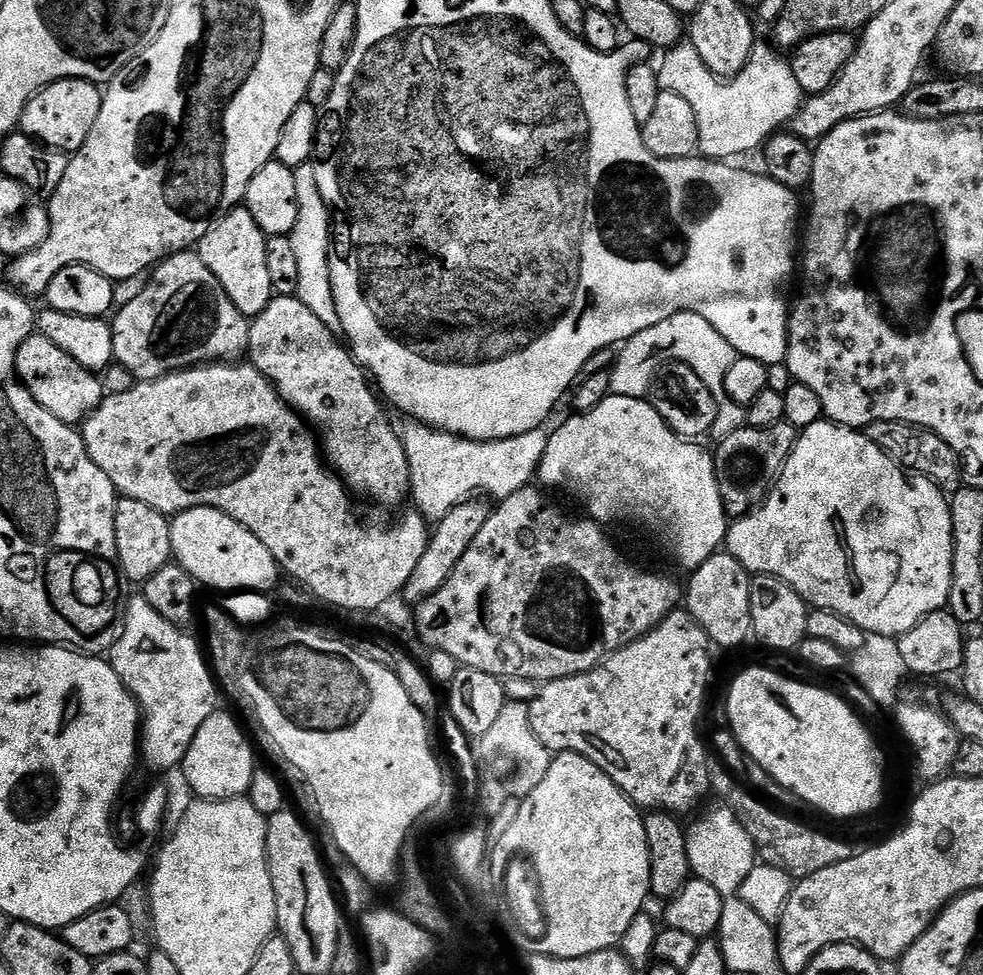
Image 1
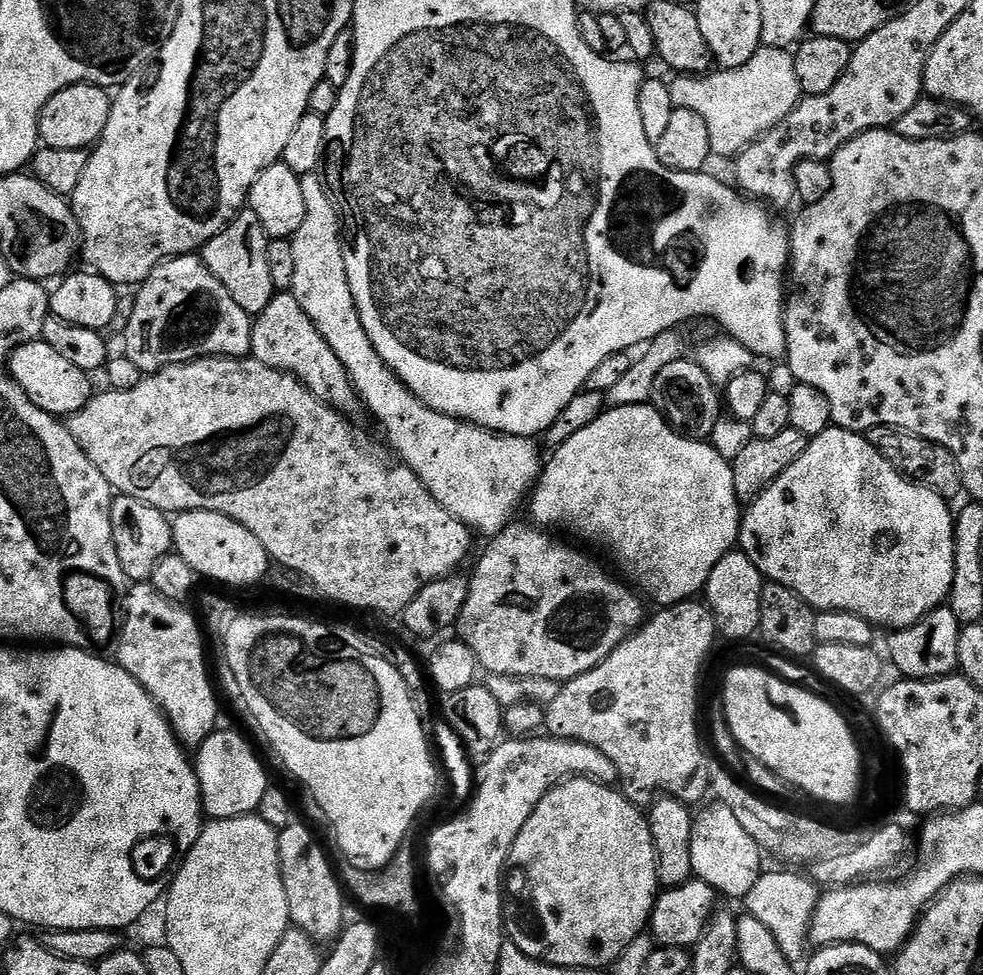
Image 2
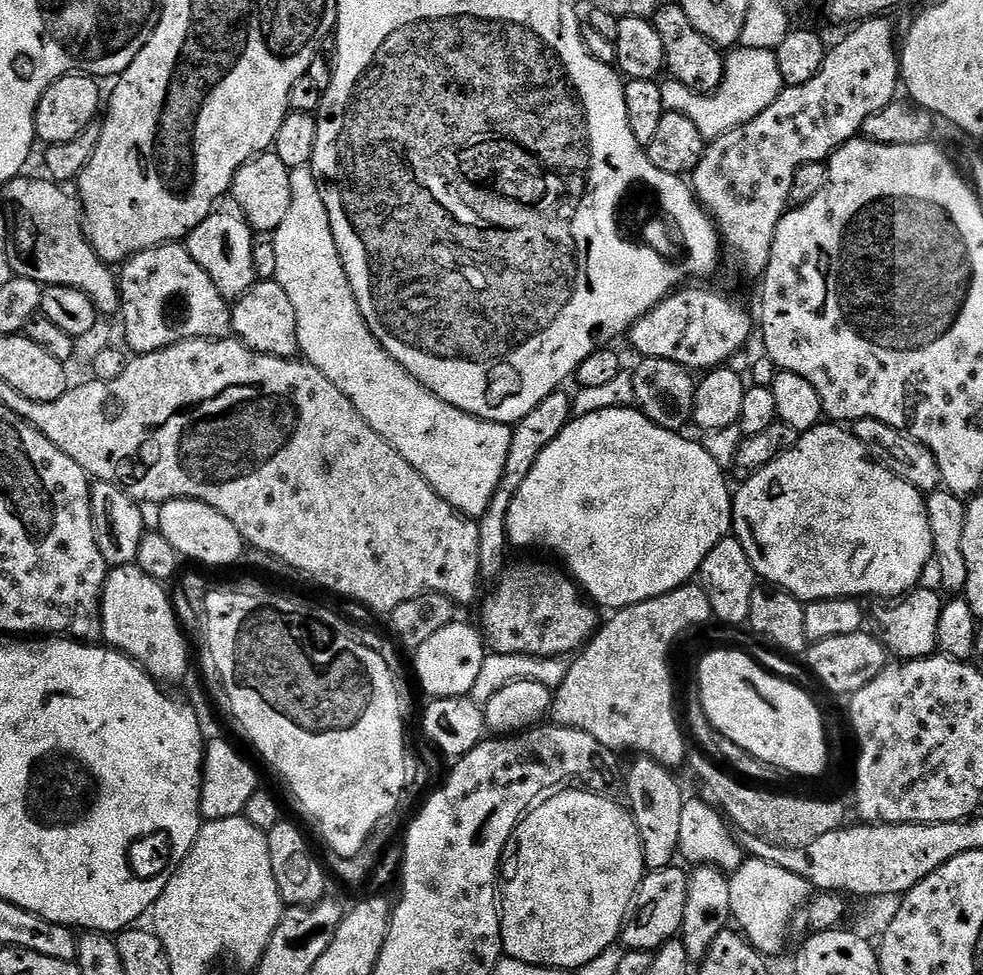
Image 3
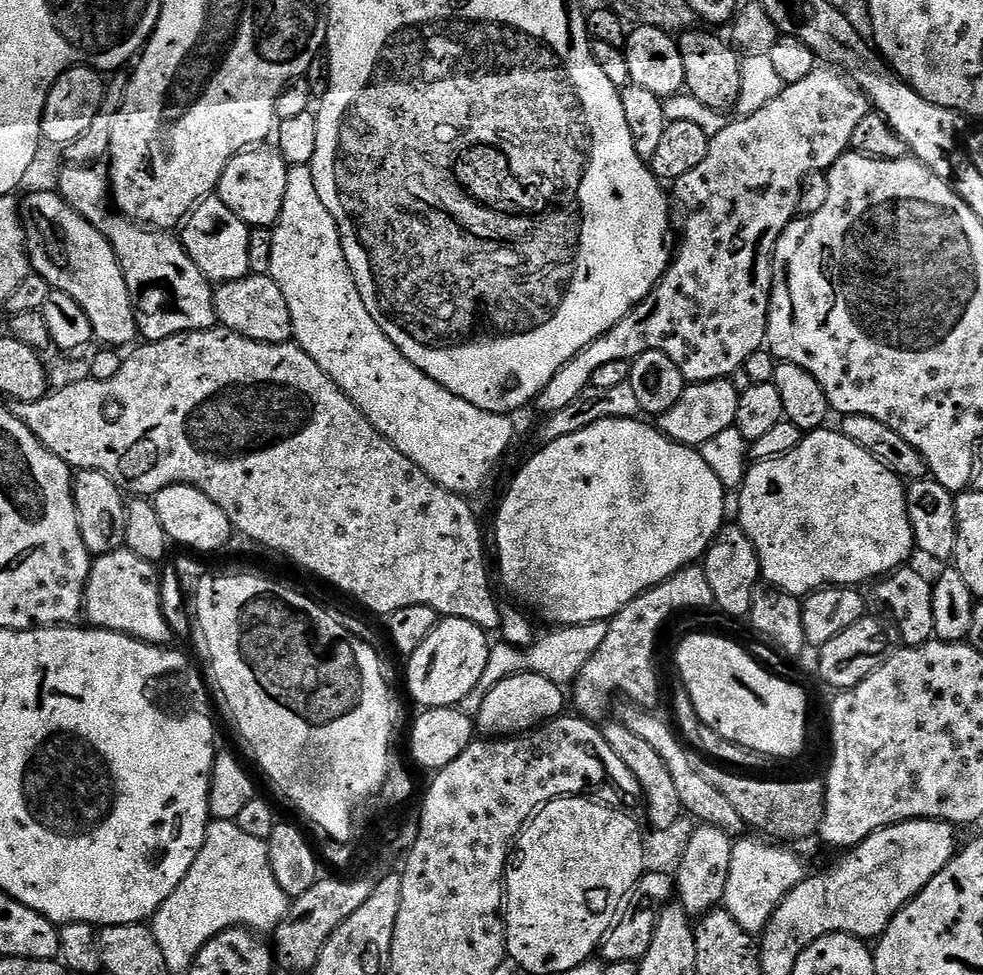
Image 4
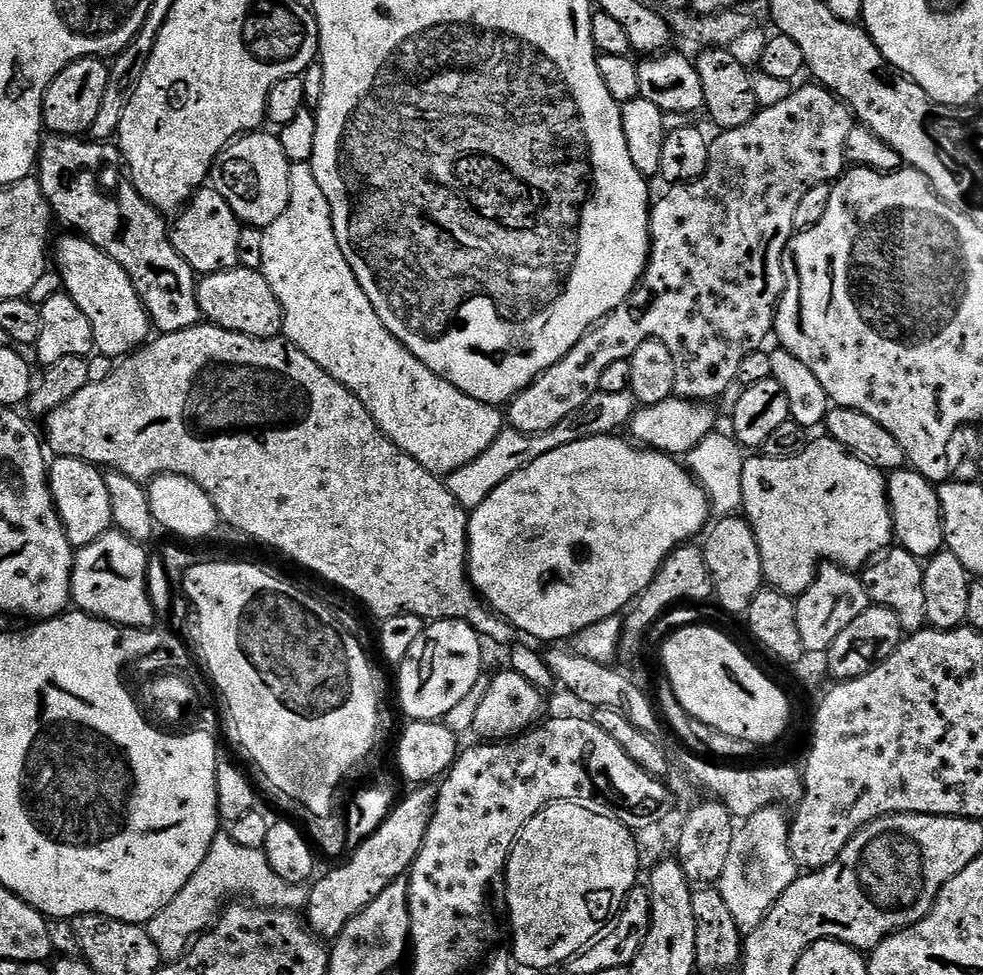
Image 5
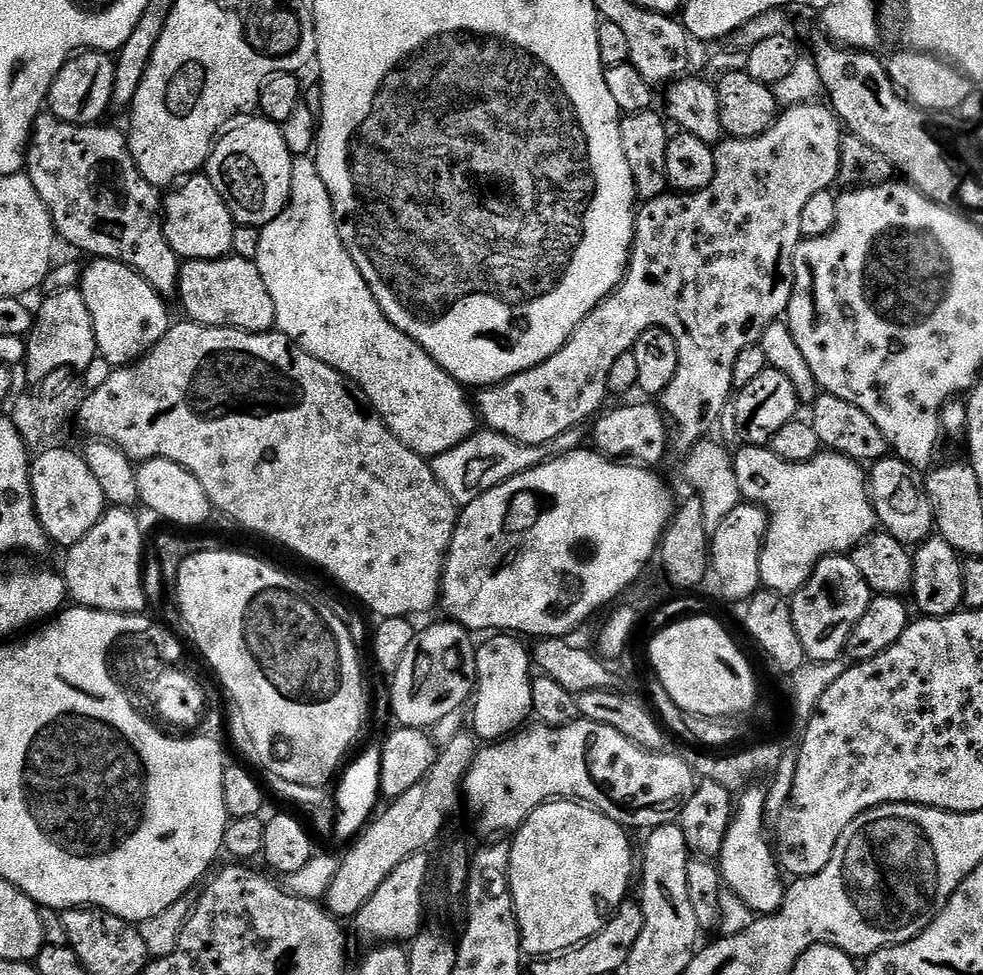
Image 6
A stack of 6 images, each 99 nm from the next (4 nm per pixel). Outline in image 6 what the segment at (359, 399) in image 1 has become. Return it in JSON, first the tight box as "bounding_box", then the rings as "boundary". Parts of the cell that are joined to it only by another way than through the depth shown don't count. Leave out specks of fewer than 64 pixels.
{"bounding_box":[178,254,276,332],"boundary":[[[229,254],[222,260],[189,260],[181,263],[178,297],[189,321],[211,328],[237,328],[243,332],[271,332],[276,328],[274,302],[258,266]]]}

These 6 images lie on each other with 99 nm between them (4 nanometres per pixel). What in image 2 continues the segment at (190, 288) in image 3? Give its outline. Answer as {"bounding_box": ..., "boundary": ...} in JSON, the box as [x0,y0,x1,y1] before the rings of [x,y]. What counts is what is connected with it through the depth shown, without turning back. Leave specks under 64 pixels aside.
{"bounding_box":[122,254,253,374],"boundary":[[[189,254],[186,256],[174,256],[164,260],[161,264],[157,264],[156,268],[153,269],[147,278],[139,285],[132,304],[133,310],[128,313],[126,328],[122,331],[122,338],[124,338],[124,348],[122,348],[122,352],[123,355],[130,358],[130,362],[134,362],[134,366],[138,366],[138,370],[142,374],[159,372],[161,368],[168,368],[171,364],[184,364],[188,360],[206,356],[244,358],[252,351],[253,317],[246,310],[242,310],[242,306],[238,306],[238,302],[234,302],[234,298],[230,298],[230,290],[226,290],[226,286],[222,286],[222,282],[218,282],[218,278],[214,278],[214,274],[210,274],[210,270],[204,265],[203,259],[201,259],[199,255]]]}

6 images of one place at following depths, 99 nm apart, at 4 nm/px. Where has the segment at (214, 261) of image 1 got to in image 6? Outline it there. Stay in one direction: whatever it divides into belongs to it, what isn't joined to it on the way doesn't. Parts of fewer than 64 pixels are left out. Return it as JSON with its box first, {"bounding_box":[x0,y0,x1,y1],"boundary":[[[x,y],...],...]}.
{"bounding_box":[162,174,238,261],"boundary":[[[193,174],[179,186],[173,187],[168,194],[162,200],[164,236],[181,261],[222,260],[232,252],[234,230],[238,225],[226,202],[222,202],[222,194],[214,190],[207,175]]]}

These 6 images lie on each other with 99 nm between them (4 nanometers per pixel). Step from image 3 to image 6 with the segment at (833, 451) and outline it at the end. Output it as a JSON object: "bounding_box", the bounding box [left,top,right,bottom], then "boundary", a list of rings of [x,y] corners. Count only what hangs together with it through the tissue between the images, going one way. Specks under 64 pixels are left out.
{"bounding_box":[733,446,878,598],"boundary":[[[744,446],[741,449],[740,453],[738,451],[735,453],[733,462],[734,472],[738,478],[738,489],[741,490],[742,497],[747,503],[759,504],[768,514],[768,532],[764,536],[764,549],[760,555],[760,583],[767,591],[779,592],[785,598],[791,597],[792,593],[797,592],[807,582],[819,560],[825,560],[828,556],[851,553],[853,548],[857,548],[863,540],[867,540],[869,536],[873,535],[874,529],[878,524],[876,512],[872,509],[872,498],[869,496],[866,487],[865,469],[857,464],[855,460],[851,460],[845,456],[839,456],[837,452],[822,450],[810,462],[795,464],[794,462],[786,462],[782,458],[775,456],[772,453],[771,447],[768,446]]]}

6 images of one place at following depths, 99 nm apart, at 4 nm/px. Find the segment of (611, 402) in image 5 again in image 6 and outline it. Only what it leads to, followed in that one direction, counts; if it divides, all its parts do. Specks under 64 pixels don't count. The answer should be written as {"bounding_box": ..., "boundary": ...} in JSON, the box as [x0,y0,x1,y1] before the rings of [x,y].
{"bounding_box":[430,427,585,506],"boundary":[[[583,427],[566,430],[566,434],[558,434],[558,438],[541,444],[520,444],[497,432],[477,430],[469,440],[454,446],[454,450],[446,450],[446,454],[431,457],[430,463],[434,478],[444,487],[446,494],[450,494],[457,506],[463,506],[482,498],[482,494],[494,490],[494,486],[502,486],[502,482],[534,466],[545,464],[555,456],[565,456],[568,452],[576,451],[585,440]]]}

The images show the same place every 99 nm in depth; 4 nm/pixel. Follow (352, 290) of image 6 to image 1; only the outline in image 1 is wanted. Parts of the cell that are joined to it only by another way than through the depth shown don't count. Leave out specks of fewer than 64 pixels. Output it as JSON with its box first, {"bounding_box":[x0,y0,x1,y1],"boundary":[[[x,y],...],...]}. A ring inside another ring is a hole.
{"bounding_box":[290,162,549,522],"boundary":[[[309,162],[295,169],[296,185],[298,186],[298,222],[290,237],[294,246],[294,255],[298,257],[298,290],[296,295],[301,302],[318,317],[331,332],[340,332],[338,306],[334,302],[334,290],[330,282],[330,262],[328,253],[334,240],[334,228],[328,225],[330,209],[318,190],[316,164]],[[404,422],[408,424],[399,425],[398,431],[400,433],[400,441],[406,450],[406,462],[410,466],[410,482],[412,483],[412,490],[410,493],[410,500],[415,511],[419,512],[425,520],[429,522],[439,522],[442,518],[446,518],[446,514],[450,514],[450,510],[454,510],[454,506],[458,506],[462,502],[473,499],[477,494],[484,498],[493,498],[497,501],[505,500],[510,494],[514,494],[518,490],[529,487],[533,483],[534,477],[539,473],[540,463],[542,462],[542,454],[546,454],[546,446],[548,445],[549,433],[543,427],[530,430],[526,434],[518,434],[511,436],[505,440],[467,440],[461,436],[451,436],[448,432],[438,432],[435,428],[429,428],[428,425],[419,422]]]}

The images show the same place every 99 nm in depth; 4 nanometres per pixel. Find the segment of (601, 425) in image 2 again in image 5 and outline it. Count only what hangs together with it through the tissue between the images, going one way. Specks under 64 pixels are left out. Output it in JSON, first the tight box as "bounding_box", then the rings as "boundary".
{"bounding_box":[468,434,709,642],"boundary":[[[620,434],[582,438],[578,442],[558,446],[558,450],[542,454],[542,458],[530,462],[530,466],[506,478],[506,482],[502,482],[502,486],[493,490],[486,502],[482,502],[482,506],[471,509],[468,518],[468,576],[472,580],[472,587],[480,593],[484,603],[502,619],[509,620],[520,634],[525,637],[533,636],[536,640],[568,642],[586,627],[623,613],[636,597],[646,590],[646,586],[650,586],[650,582],[664,565],[664,559],[675,548],[695,541],[695,536],[699,537],[709,524],[708,496],[692,472],[677,457],[643,447]]]}

